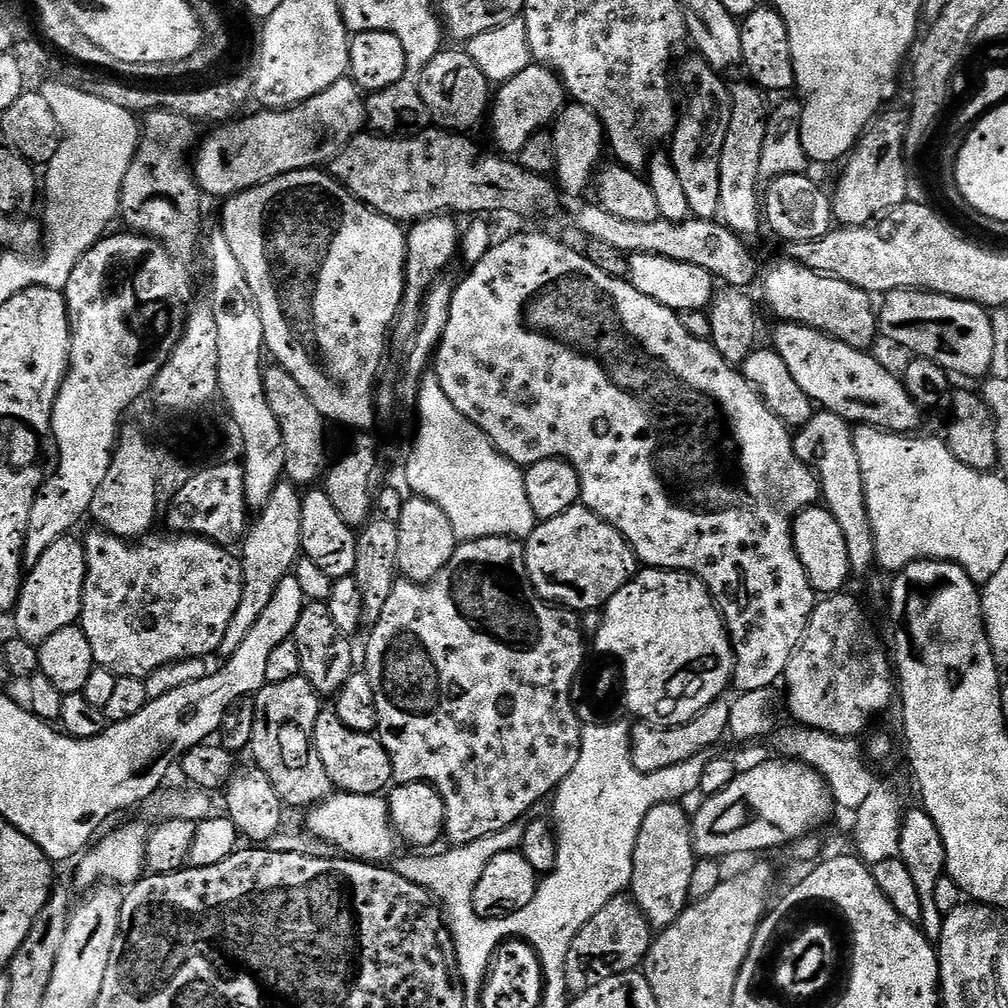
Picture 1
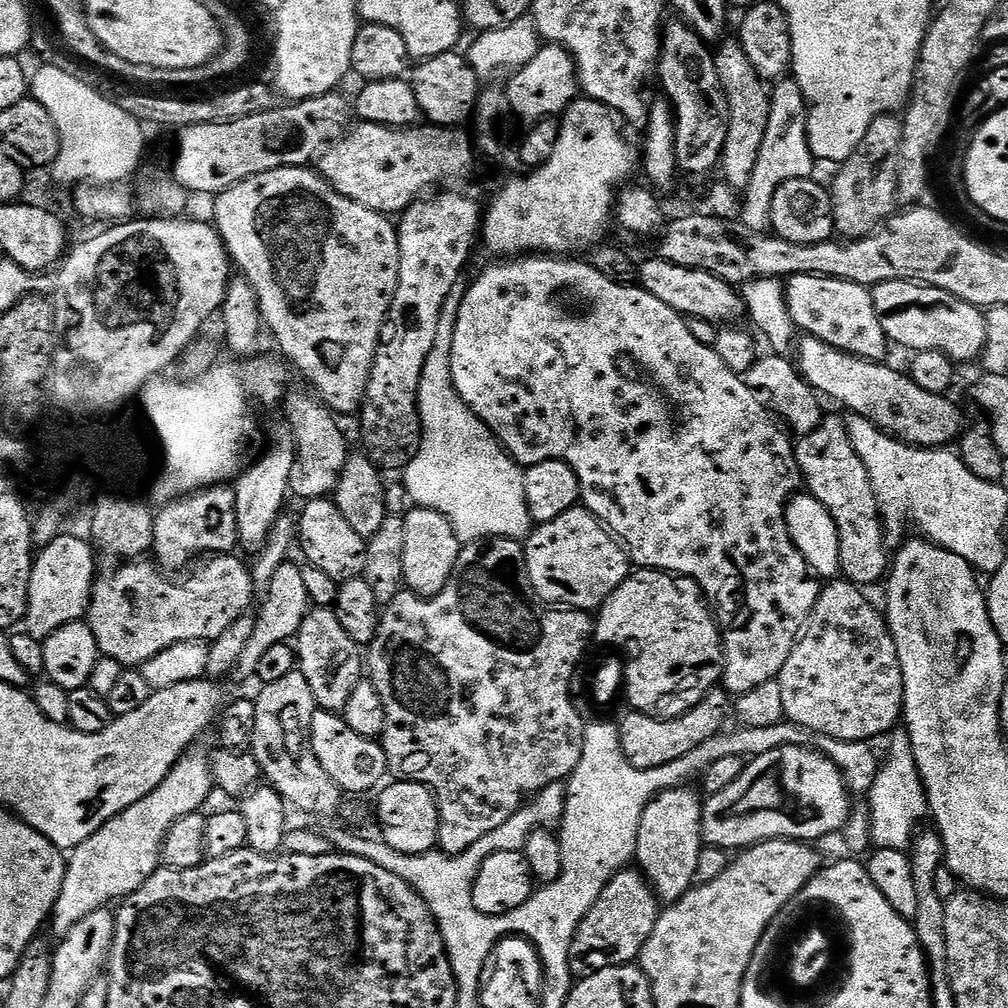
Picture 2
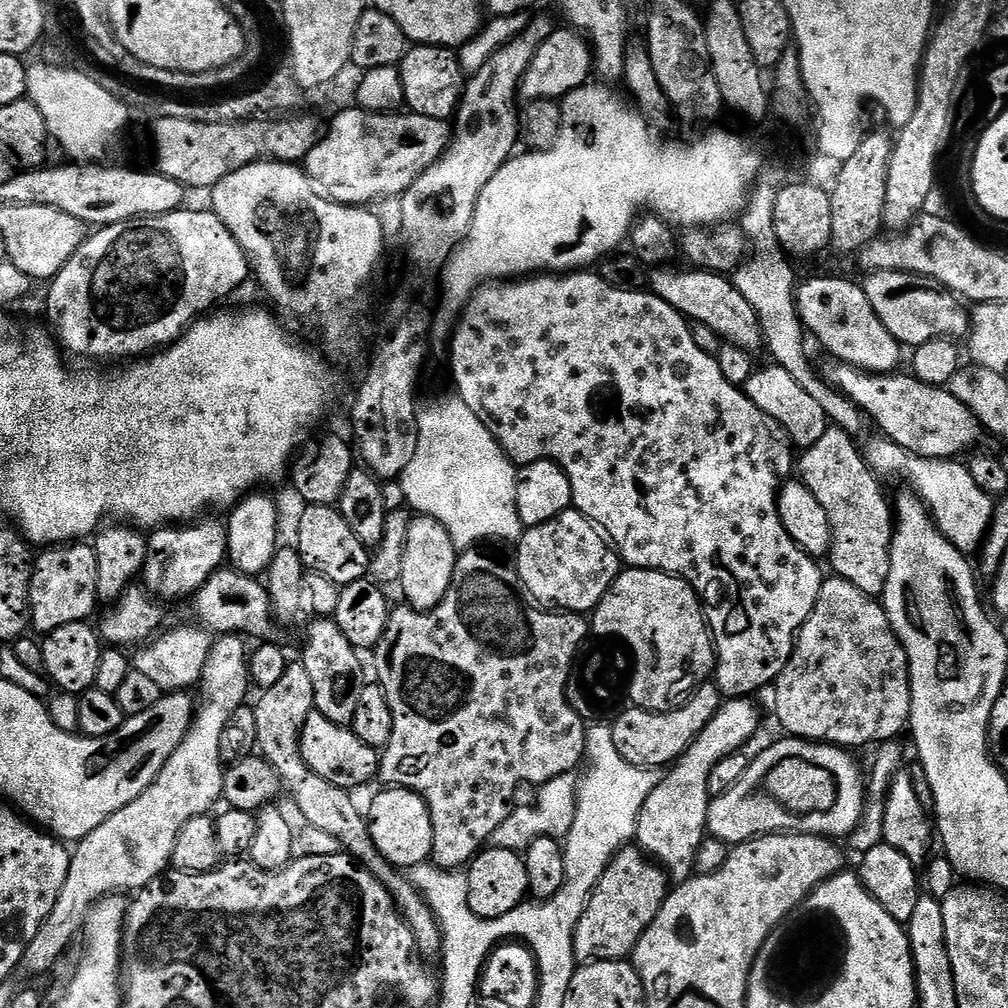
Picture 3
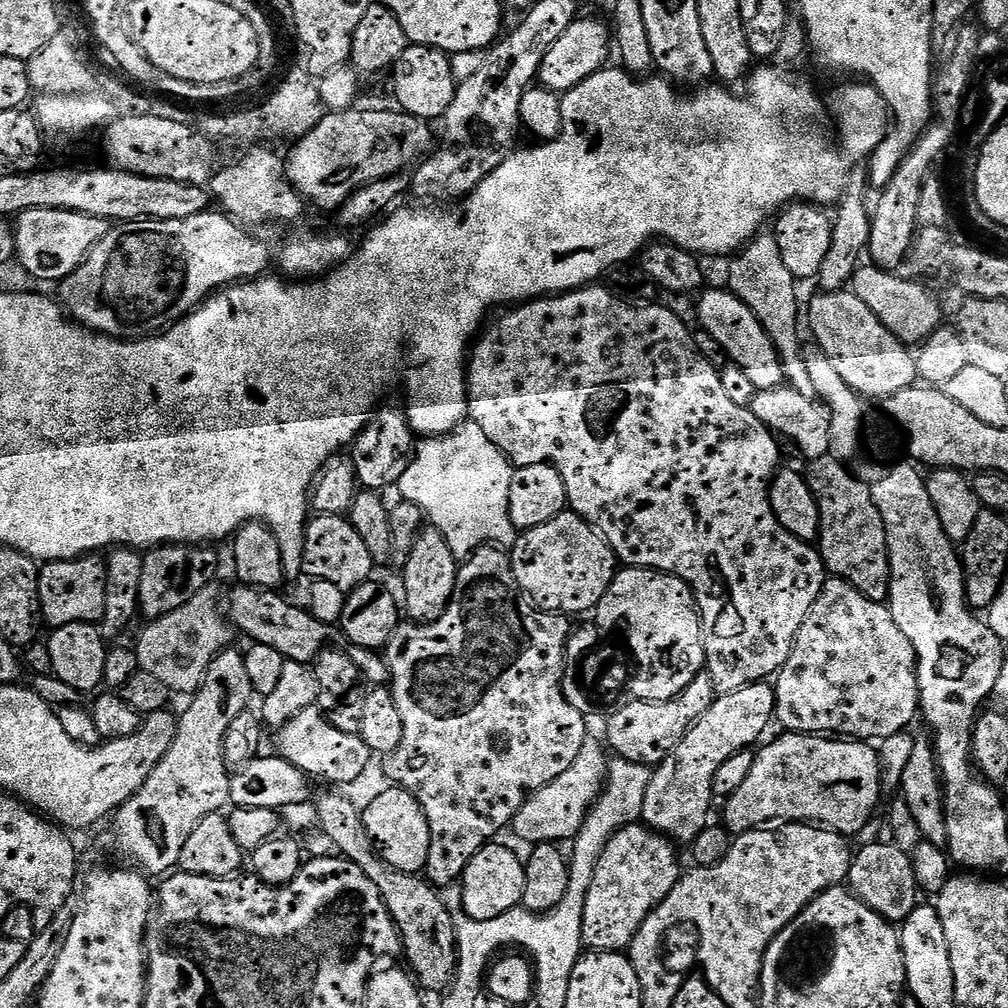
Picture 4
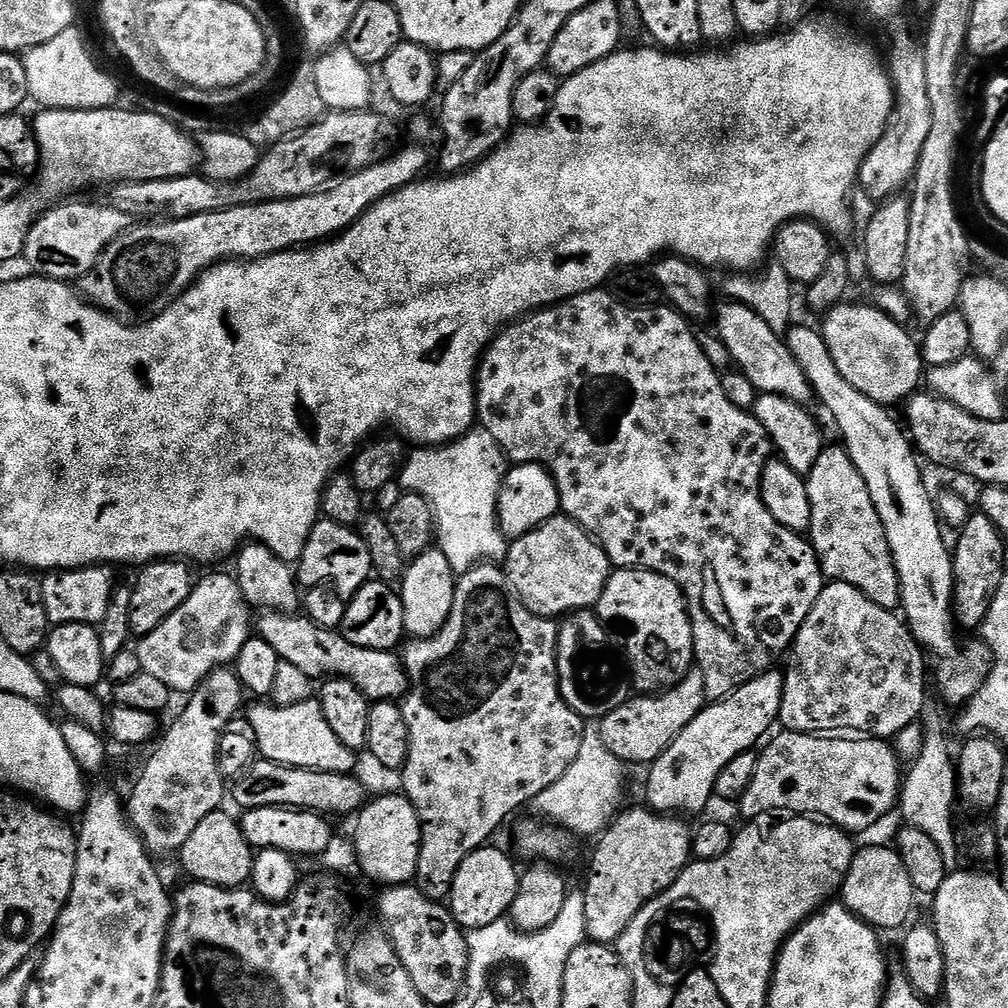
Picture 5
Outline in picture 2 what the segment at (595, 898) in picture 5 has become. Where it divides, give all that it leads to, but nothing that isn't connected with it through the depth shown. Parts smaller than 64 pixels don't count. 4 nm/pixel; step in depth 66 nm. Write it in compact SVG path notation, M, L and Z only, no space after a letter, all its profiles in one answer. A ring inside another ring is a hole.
M639 871L616 873L606 890L598 894L598 902L594 902L590 914L582 918L574 934L568 955L573 977L583 978L598 970L633 963L639 957L642 946L646 946L646 938L654 934L654 926L661 911L655 892L649 888L648 881Z

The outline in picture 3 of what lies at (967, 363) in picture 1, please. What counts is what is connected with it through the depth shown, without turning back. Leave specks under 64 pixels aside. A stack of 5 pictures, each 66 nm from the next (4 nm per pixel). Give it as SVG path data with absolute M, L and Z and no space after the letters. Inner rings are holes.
M878 271L869 273L866 278L862 287L870 306L902 346L915 348L933 339L960 340L969 335L969 311L964 310L963 303L947 289L928 284L922 286L923 283L909 272Z

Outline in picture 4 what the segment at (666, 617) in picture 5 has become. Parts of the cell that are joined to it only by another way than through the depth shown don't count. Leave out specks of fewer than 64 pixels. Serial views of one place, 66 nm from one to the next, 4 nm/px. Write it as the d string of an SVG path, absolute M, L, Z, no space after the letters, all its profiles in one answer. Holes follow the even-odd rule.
M643 566L621 567L606 594L602 594L595 606L594 623L601 630L621 628L628 639L628 648L636 659L637 668L630 680L632 700L666 702L682 694L682 690L686 690L686 686L690 686L690 682L694 682L694 678L705 671L704 625L700 623L700 612L696 609L696 595L692 593L692 587L682 582L682 578L671 576L669 572L658 572L655 568Z

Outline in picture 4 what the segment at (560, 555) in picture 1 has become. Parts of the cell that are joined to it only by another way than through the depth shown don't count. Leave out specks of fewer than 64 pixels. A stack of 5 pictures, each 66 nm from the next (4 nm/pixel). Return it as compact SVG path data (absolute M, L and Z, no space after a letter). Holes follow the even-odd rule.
M559 512L542 526L525 528L511 545L512 573L537 608L557 614L591 613L618 571L616 552L577 512Z

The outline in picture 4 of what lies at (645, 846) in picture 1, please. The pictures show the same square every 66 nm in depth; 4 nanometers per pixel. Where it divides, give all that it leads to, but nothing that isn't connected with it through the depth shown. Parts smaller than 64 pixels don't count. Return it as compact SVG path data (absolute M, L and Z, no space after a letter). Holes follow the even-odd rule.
M768 682L751 684L742 690L717 695L710 710L706 710L706 714L702 714L702 718L698 718L698 722L694 722L694 726L690 726L690 730L681 738L678 746L674 746L674 750L670 750L667 758L661 764L655 765L650 778L650 786L646 786L646 798L642 802L643 823L647 824L652 831L659 832L661 836L673 842L681 842L680 840L691 842L694 838L698 838L698 834L702 834L702 830L710 823L708 811L711 810L712 803L714 803L712 795L714 774L718 774L722 762L734 758L734 754L749 751L753 747L752 743L771 724L774 724L775 714L776 689Z

